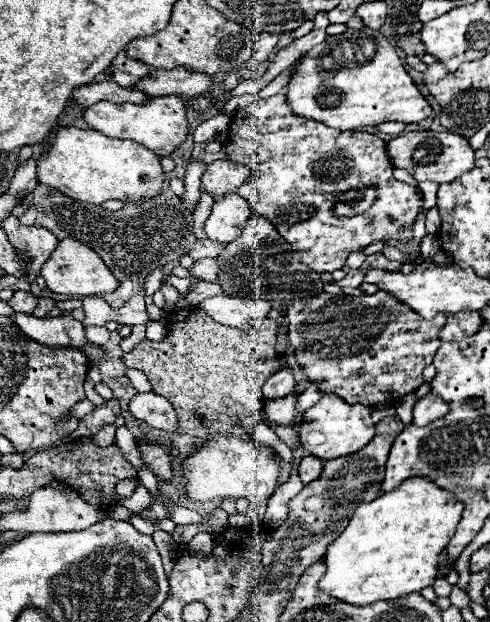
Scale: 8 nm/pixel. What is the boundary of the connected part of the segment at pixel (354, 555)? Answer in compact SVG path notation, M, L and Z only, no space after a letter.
M409 478L395 490L379 494L371 504L359 506L347 528L327 546L323 558L327 572L319 580L319 590L351 606L421 592L435 580L437 556L451 540L461 512L463 502L425 478Z

